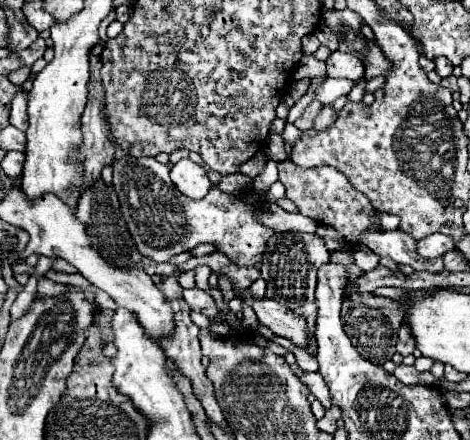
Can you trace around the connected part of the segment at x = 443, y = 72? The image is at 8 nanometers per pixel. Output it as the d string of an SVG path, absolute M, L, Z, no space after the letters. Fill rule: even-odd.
M435 57L435 73L439 77L451 77L453 73L453 65L447 57Z

